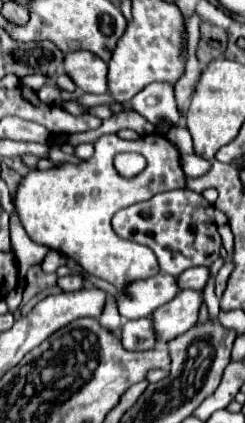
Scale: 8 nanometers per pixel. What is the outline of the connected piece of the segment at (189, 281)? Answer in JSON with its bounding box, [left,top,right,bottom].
[178,266,210,290]

